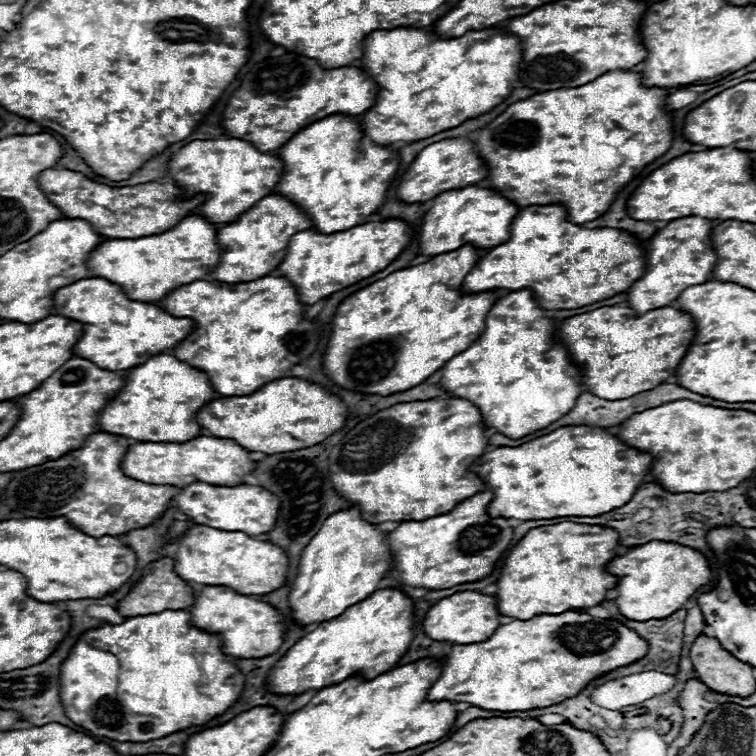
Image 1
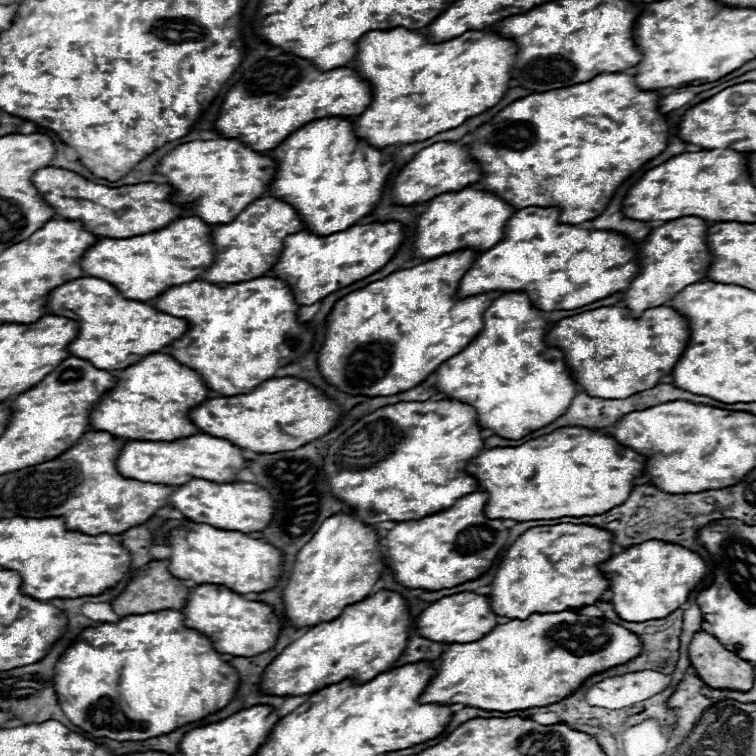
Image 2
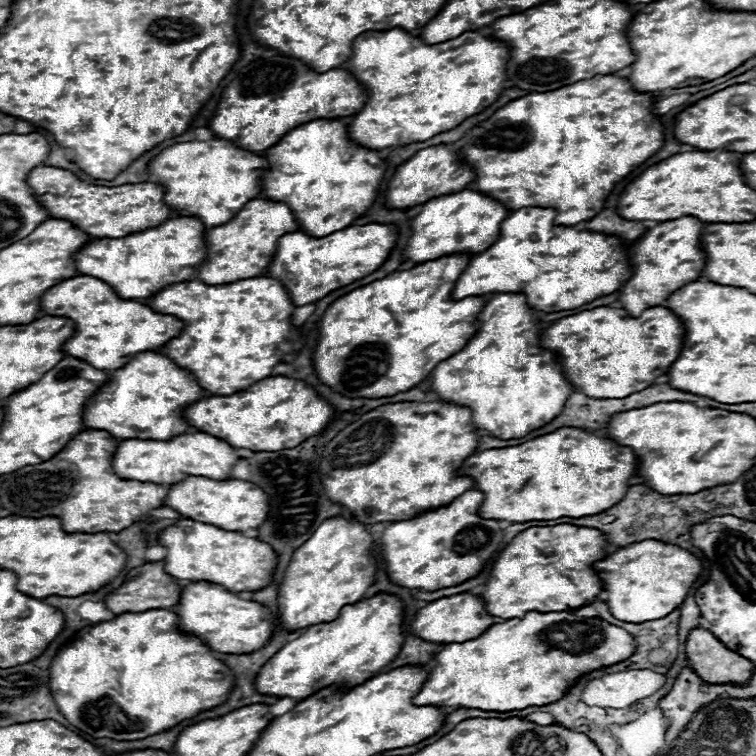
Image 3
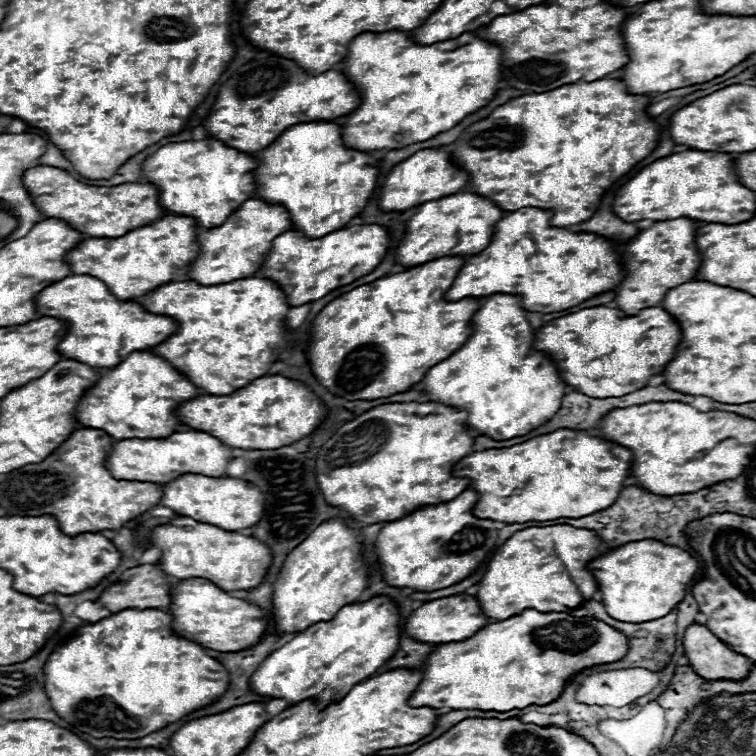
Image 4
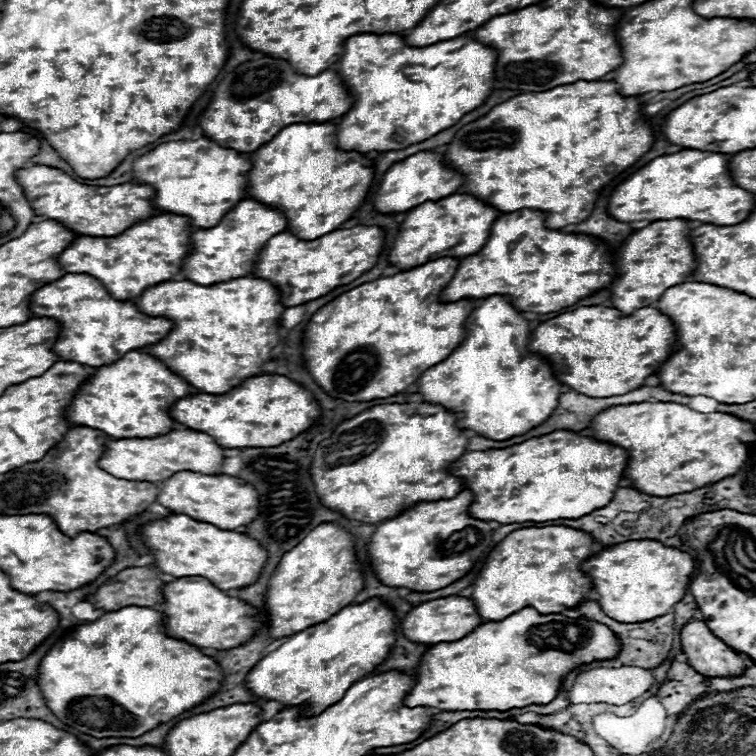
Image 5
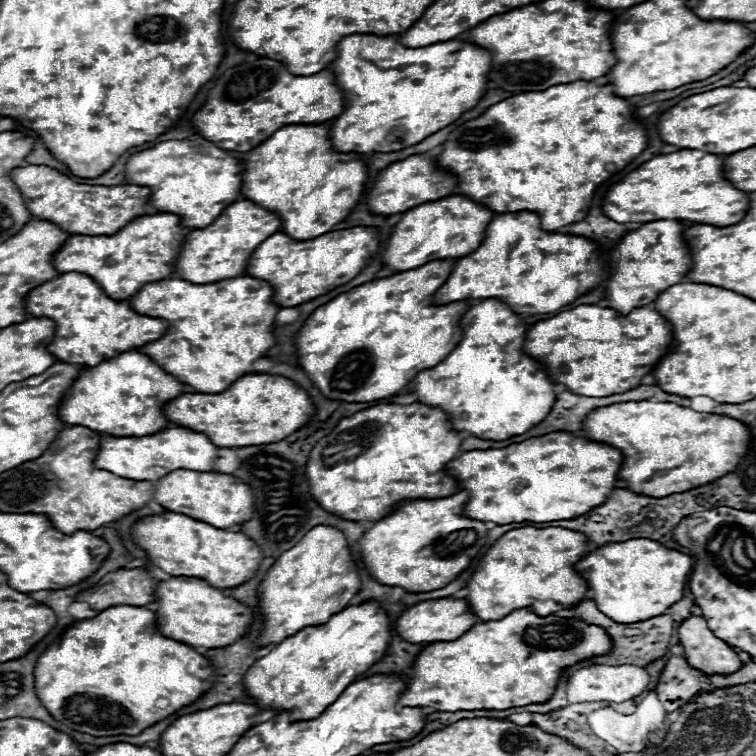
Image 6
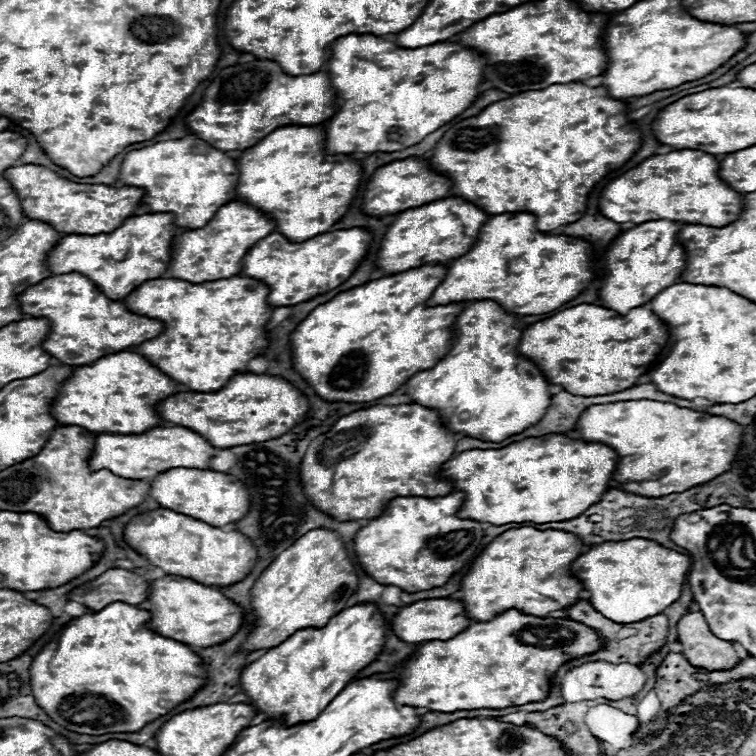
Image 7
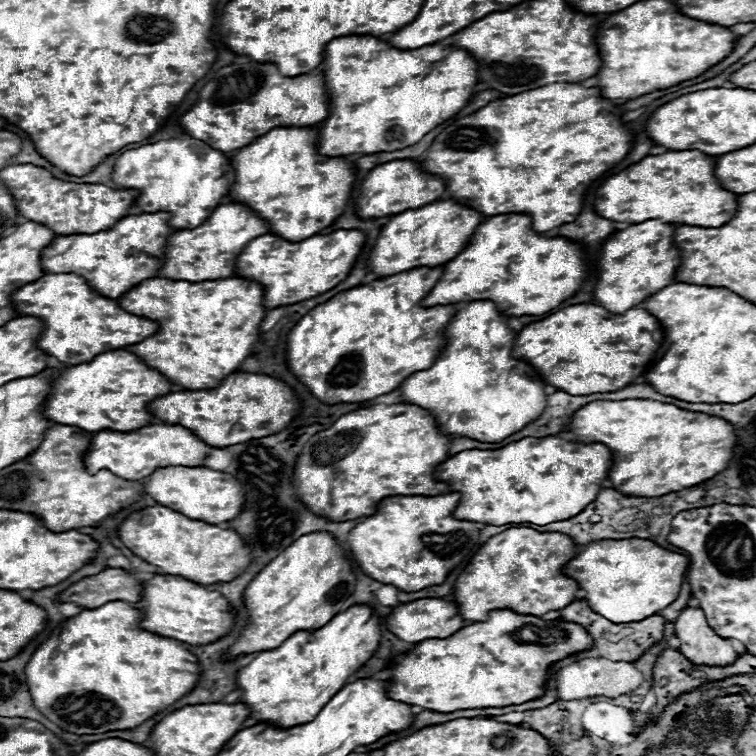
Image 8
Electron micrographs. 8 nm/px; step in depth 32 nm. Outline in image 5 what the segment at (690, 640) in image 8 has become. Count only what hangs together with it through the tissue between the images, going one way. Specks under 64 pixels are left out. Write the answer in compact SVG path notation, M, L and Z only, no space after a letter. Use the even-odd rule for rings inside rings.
M692 620L680 634L688 664L706 678L732 678L744 674L752 660L734 652L720 638L716 638L708 626L700 620Z

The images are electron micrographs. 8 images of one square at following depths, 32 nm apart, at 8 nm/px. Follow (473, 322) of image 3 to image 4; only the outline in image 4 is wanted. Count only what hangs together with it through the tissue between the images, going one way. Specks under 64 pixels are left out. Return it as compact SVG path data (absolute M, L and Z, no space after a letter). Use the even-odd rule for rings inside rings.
M444 256L430 260L410 270L354 288L352 292L332 300L312 324L308 360L316 380L332 394L346 400L386 398L398 392L406 392L426 376L426 370L442 362L442 358L454 354L454 350L460 350L462 342L466 342L470 336L470 318L480 310L484 300L464 298L458 302L448 302L444 298L446 290L450 290L450 282L454 282L454 274L458 274L458 266L462 266L462 258L466 256Z

